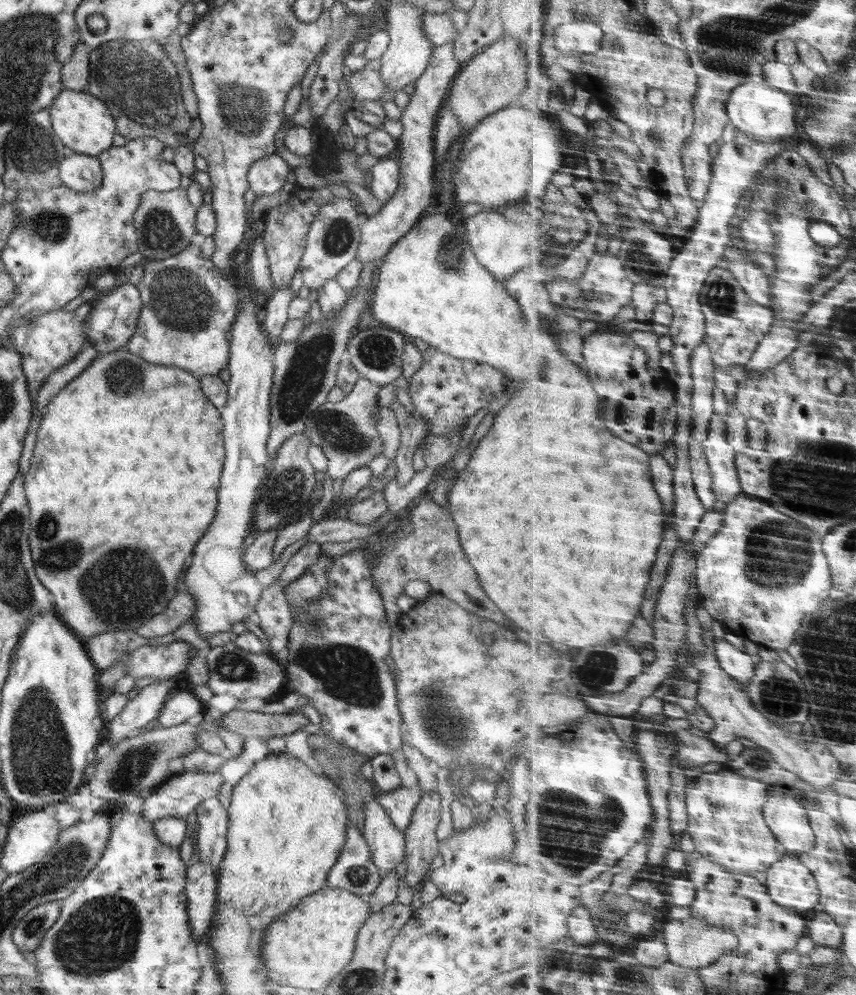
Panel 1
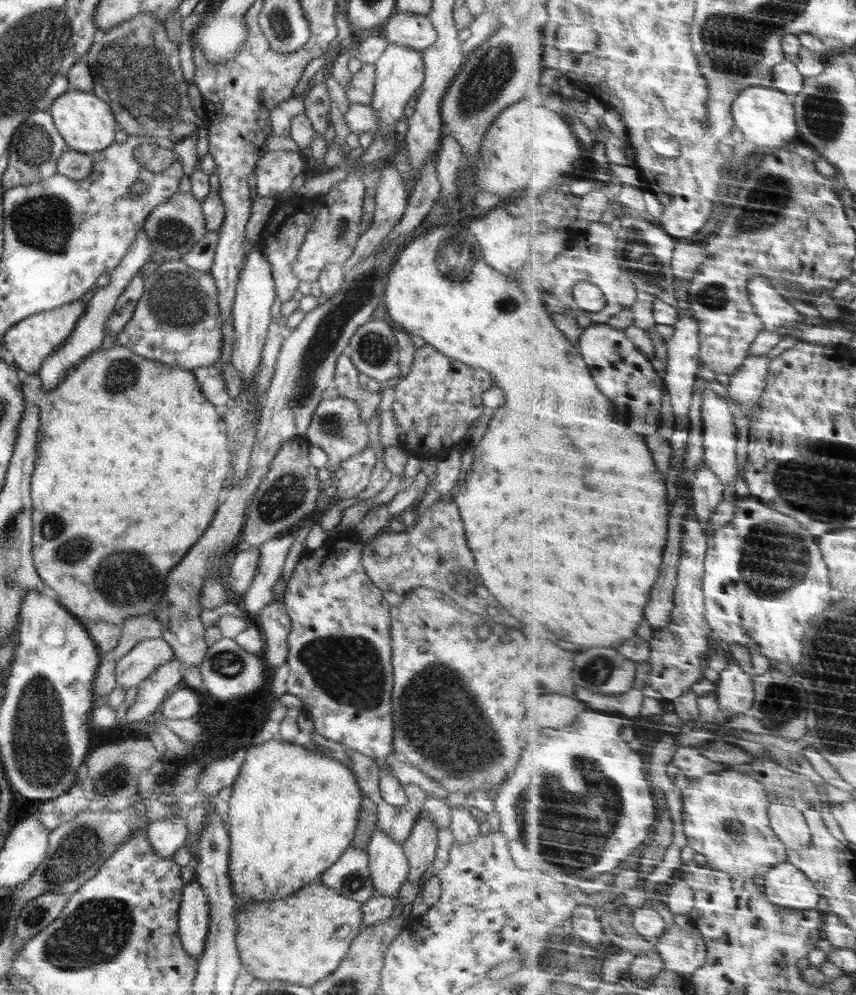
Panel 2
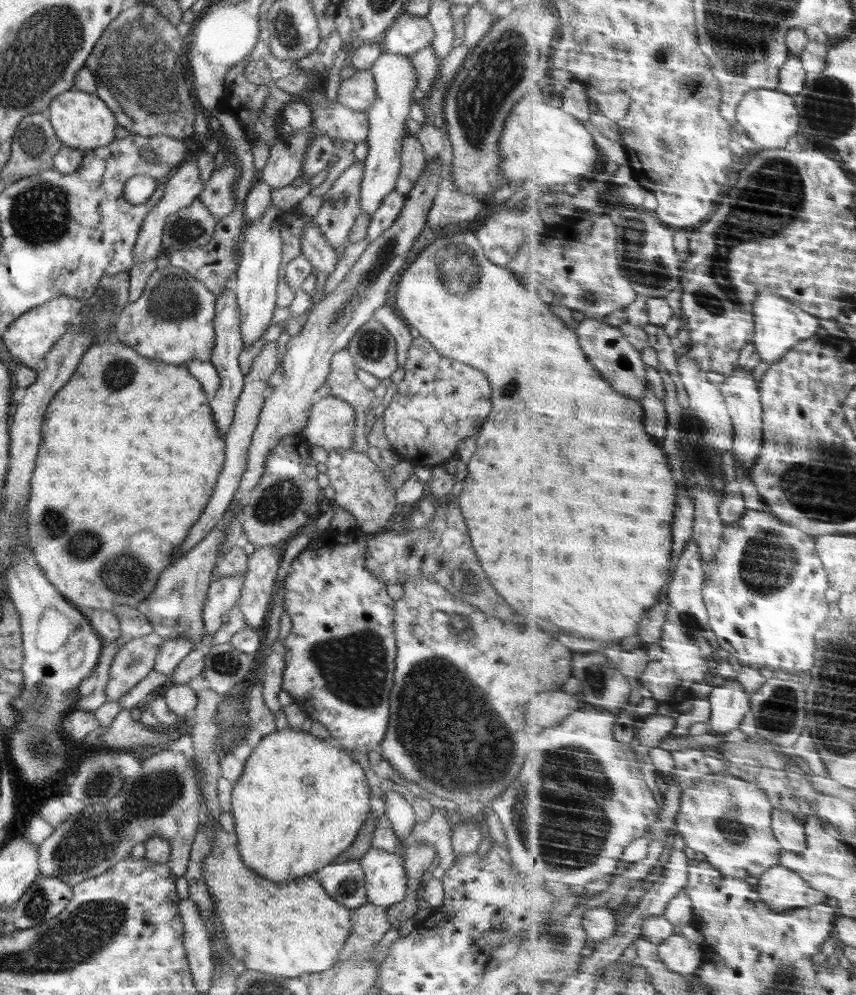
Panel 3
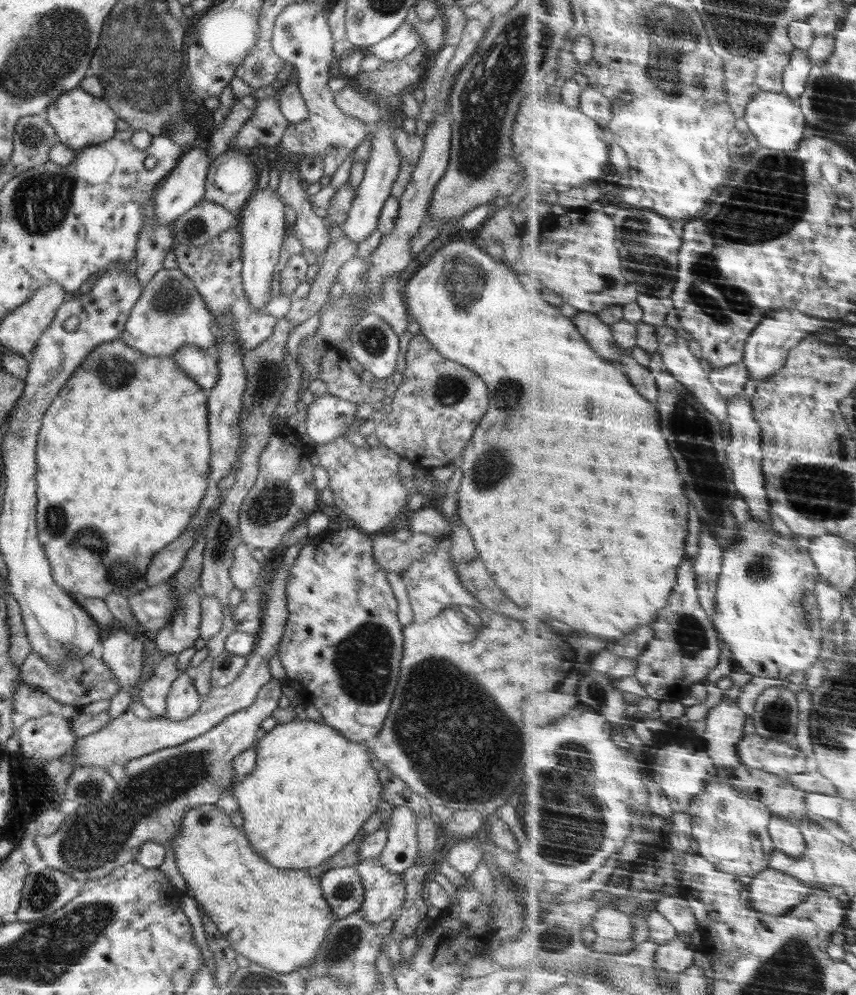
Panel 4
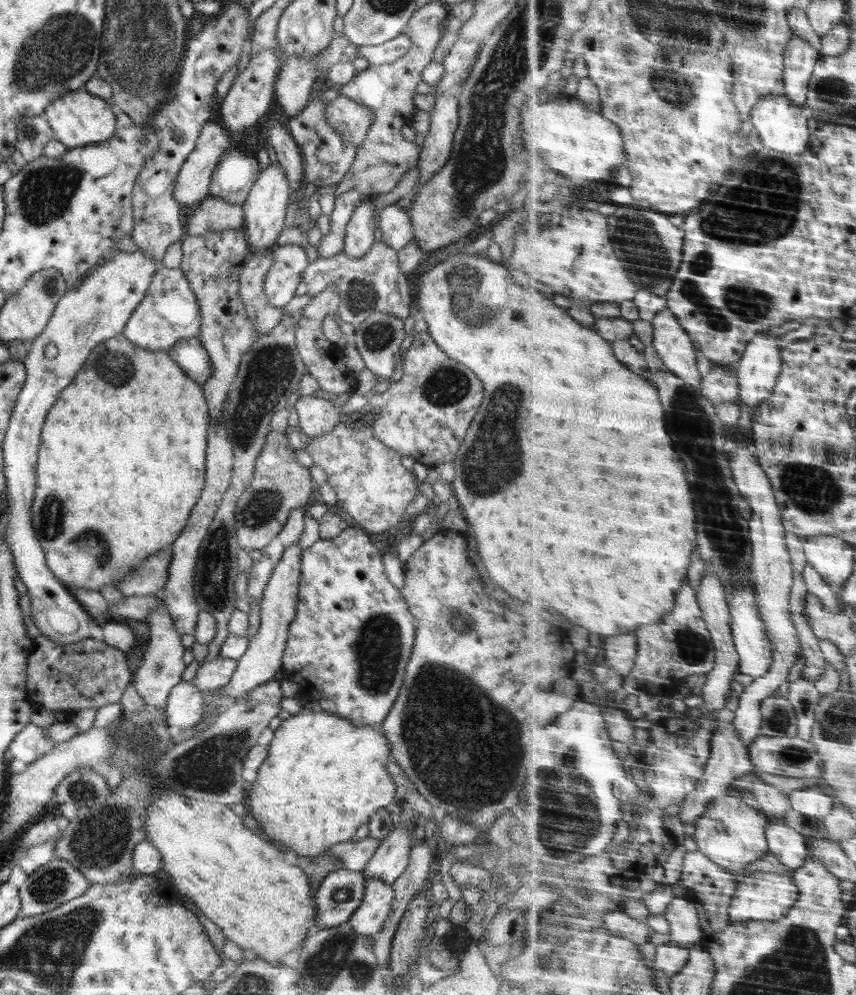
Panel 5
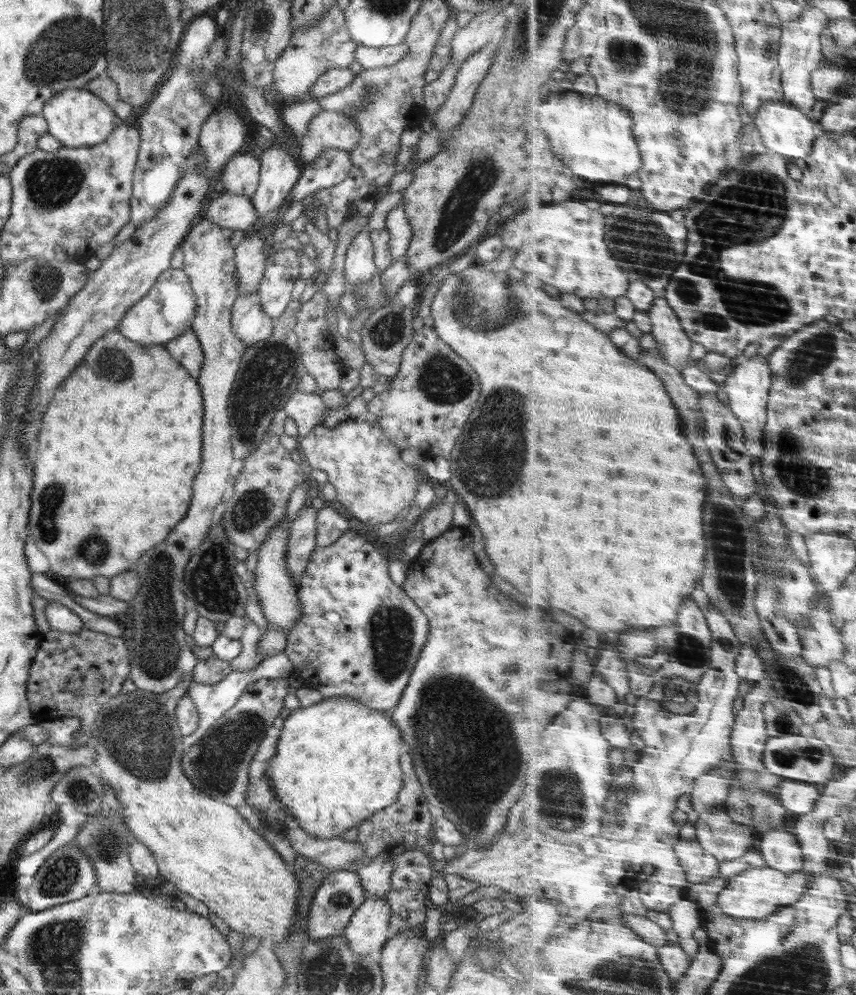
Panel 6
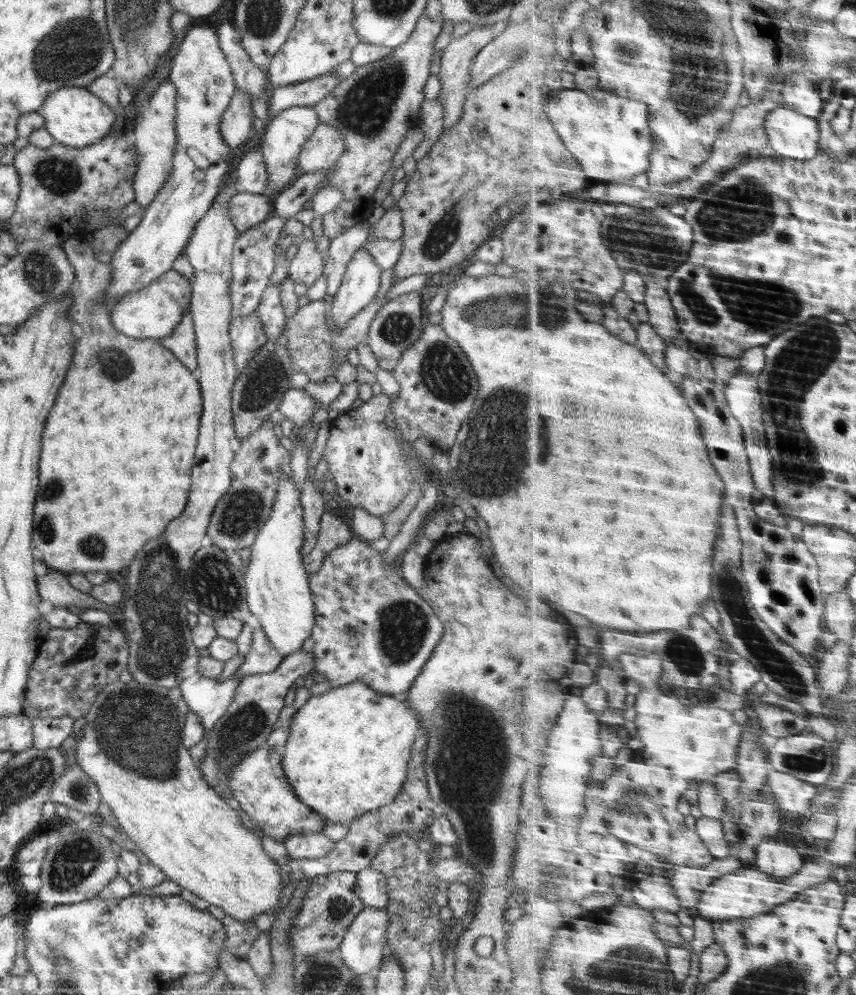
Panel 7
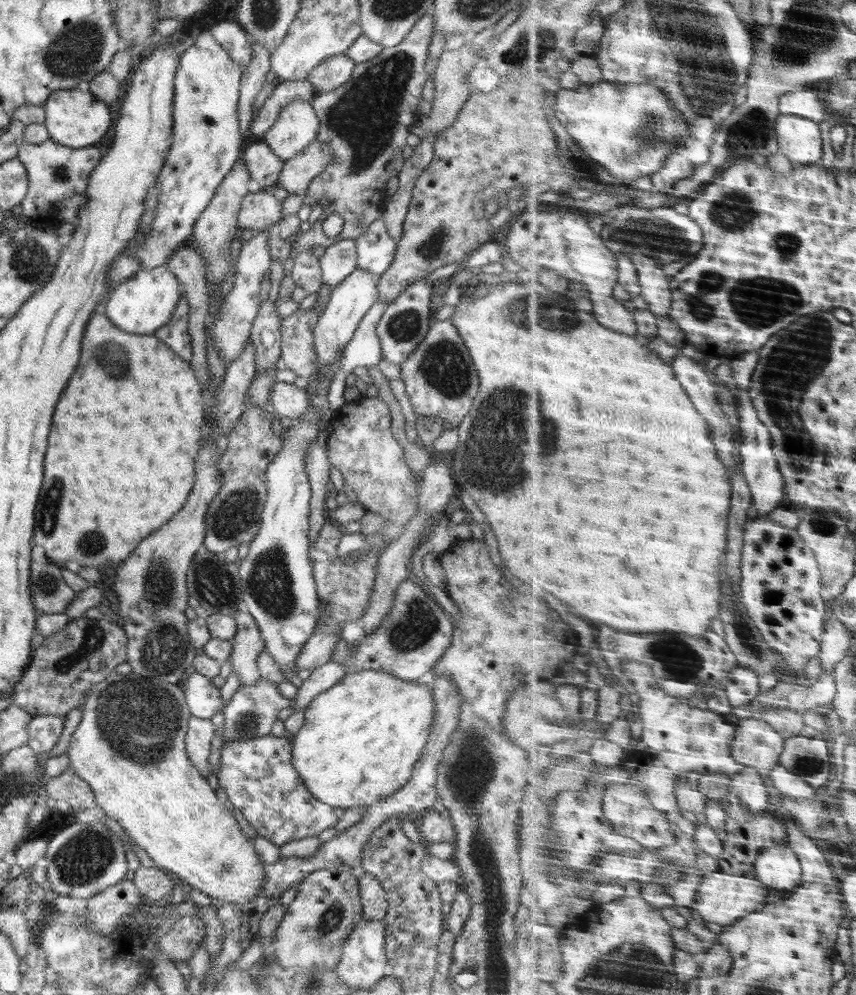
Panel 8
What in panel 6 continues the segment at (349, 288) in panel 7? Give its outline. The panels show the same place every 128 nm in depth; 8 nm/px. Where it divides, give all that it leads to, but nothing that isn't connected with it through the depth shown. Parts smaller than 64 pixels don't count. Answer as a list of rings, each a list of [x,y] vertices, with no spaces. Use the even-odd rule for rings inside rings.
[[[362,230],[352,240],[346,252],[343,271],[346,287],[357,287],[371,281],[371,278],[377,273],[373,256],[373,244],[369,231]]]

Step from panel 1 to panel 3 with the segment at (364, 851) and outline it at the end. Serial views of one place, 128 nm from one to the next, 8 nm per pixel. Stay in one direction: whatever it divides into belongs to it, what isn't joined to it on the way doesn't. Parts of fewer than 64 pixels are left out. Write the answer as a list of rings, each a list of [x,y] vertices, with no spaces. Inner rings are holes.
[[[358,861],[330,864],[316,872],[322,888],[348,910],[368,902],[365,876]]]

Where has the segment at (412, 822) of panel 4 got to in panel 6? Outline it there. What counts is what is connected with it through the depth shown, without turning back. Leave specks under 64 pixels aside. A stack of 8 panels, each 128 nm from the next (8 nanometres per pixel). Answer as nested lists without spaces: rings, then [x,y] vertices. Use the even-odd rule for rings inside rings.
[[[380,852],[373,859],[370,864],[360,866],[355,872],[360,877],[366,898],[384,897],[392,887],[391,876],[394,871],[392,853]]]

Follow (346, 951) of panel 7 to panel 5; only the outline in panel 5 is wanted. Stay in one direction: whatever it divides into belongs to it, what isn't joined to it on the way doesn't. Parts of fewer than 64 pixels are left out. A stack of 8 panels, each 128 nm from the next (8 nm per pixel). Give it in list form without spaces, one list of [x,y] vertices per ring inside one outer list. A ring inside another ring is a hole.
[[[366,877],[362,902],[349,920],[355,933],[371,939],[377,935],[392,910],[393,898],[394,889],[390,884]]]

